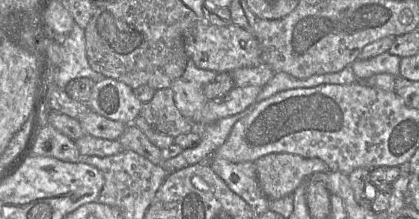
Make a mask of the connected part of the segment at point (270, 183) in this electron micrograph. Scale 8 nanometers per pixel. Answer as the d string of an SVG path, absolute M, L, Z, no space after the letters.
M271 153L255 161L259 185L272 201L293 194L314 173L328 171L319 158L304 158L291 153Z

